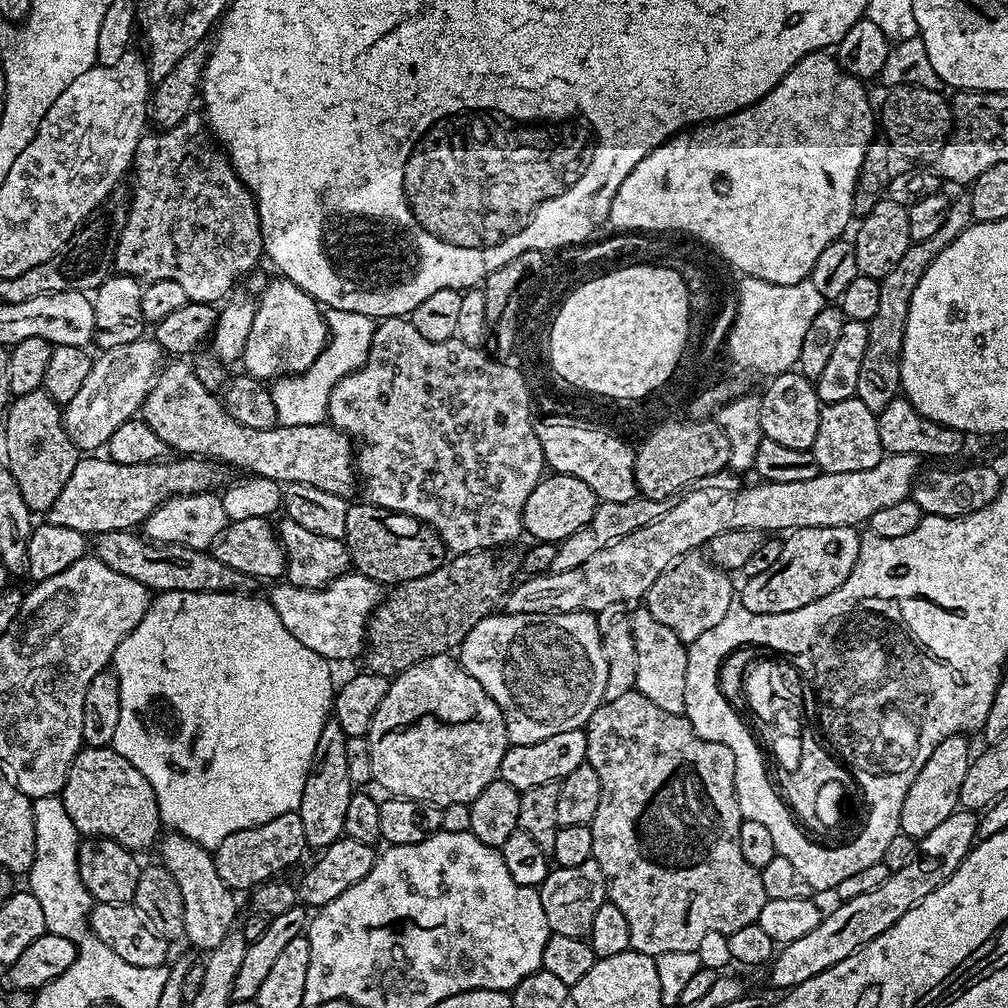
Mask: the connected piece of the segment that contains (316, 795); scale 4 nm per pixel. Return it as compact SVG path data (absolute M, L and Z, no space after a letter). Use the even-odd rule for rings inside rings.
M329 718L322 726L322 734L318 734L318 746L314 746L306 786L302 790L302 802L298 809L302 818L302 830L306 830L309 849L329 848L334 841L344 835L346 806L354 791L346 758L347 740L348 735L342 730L342 726L338 726L334 718Z

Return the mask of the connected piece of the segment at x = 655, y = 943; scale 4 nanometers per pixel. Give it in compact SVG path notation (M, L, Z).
M635 690L621 694L613 700L605 700L598 705L588 720L586 731L588 734L586 762L594 766L595 772L598 773L598 782L602 782L602 798L598 802L598 811L594 814L590 825L594 834L592 859L598 862L604 875L604 885L608 891L607 899L614 906L618 906L618 910L622 910L626 923L630 925L631 951L654 957L674 954L674 950L695 952L698 942L702 942L705 934L711 932L727 934L742 926L757 923L762 914L762 906L768 901L768 895L762 887L760 869L750 866L750 862L742 858L742 850L738 846L738 830L742 817L734 786L734 754L730 754L730 746L722 746L722 742L710 742L702 738L696 733L687 716L666 714L666 710L654 706L650 698Z

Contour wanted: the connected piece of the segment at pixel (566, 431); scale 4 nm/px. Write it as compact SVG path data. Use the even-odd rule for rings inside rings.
M542 418L535 421L536 433L538 434L538 442L542 446L542 454L544 455L544 463L553 473L562 476L573 476L582 482L586 482L586 486L590 486L590 490L594 490L597 501L605 500L606 502L630 502L637 499L636 478L634 476L634 462L636 461L636 448L633 447L627 439L616 437L613 439L605 438L603 433L585 430L578 427L575 418L564 418L558 424L551 424L551 419Z

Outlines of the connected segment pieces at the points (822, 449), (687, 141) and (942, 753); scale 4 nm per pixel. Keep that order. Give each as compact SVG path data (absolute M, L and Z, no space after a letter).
M855 398L823 405L818 418L818 434L810 450L820 470L834 474L854 474L854 470L870 470L870 466L878 466L886 453L882 438L878 438L876 418L877 413L866 410L866 406L862 406L862 402Z
M827 51L811 52L806 54L797 64L788 71L756 104L742 111L726 116L722 120L709 122L699 130L689 131L687 134L677 134L671 140L660 144L630 174L626 174L626 182L618 186L618 194L614 194L614 202L610 202L610 214L607 218L609 225L613 224L616 230L640 230L636 228L649 228L657 233L664 226L678 226L682 230L700 232L705 240L712 240L715 248L721 248L738 265L738 270L744 276L762 278L766 282L775 284L793 284L799 280L811 277L814 262L818 262L818 254L830 246L830 242L841 239L848 228L848 223L853 223L852 199L854 198L855 182L858 178L859 167L862 166L863 155L866 154L867 146L874 137L874 104L868 101L868 92L865 81L852 76L840 69L840 63L835 55Z
M949 734L934 750L934 754L925 755L922 770L918 770L918 778L904 791L902 802L902 818L900 831L903 835L919 838L930 834L945 818L957 811L960 802L962 782L966 778L966 770L970 763L968 756L968 740L961 734Z

